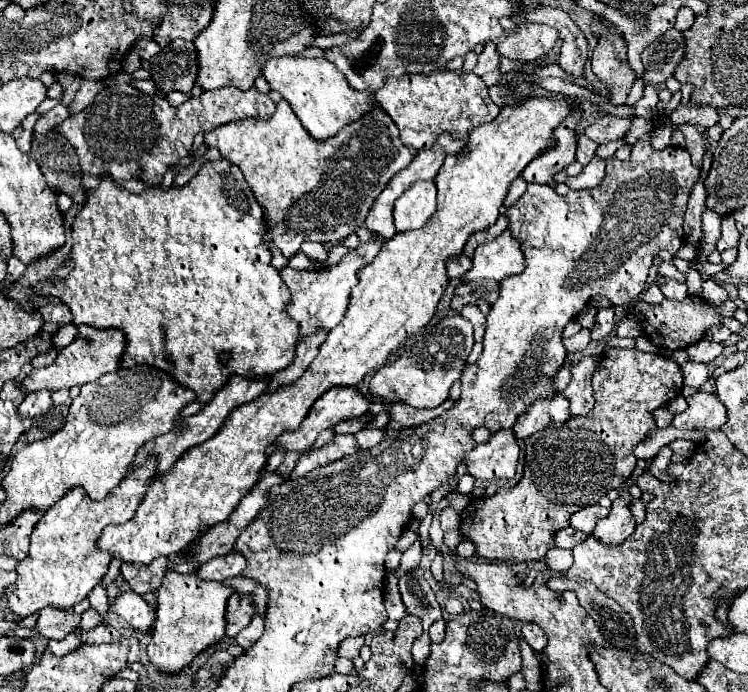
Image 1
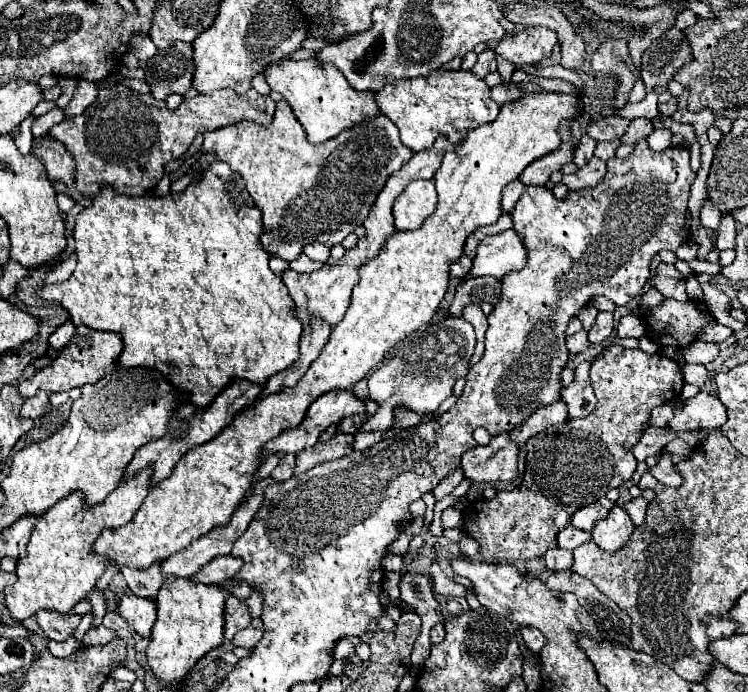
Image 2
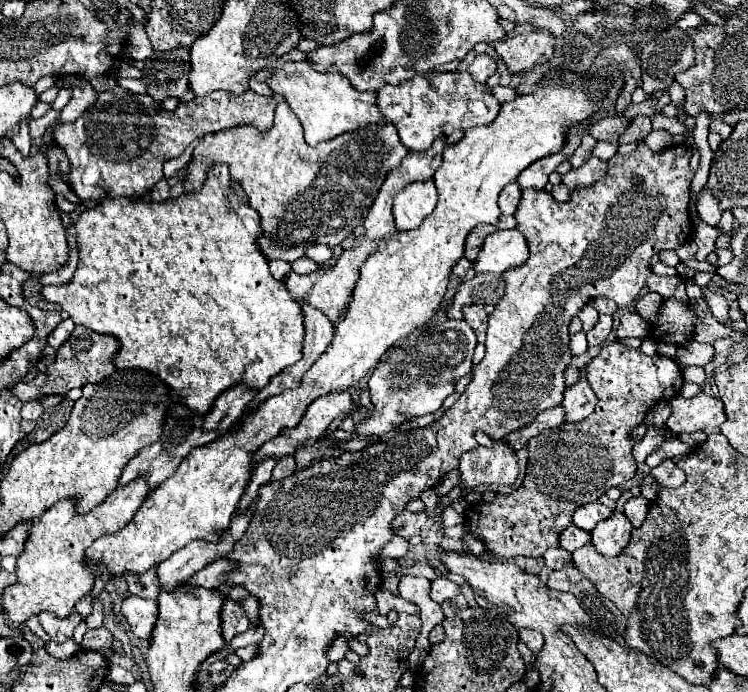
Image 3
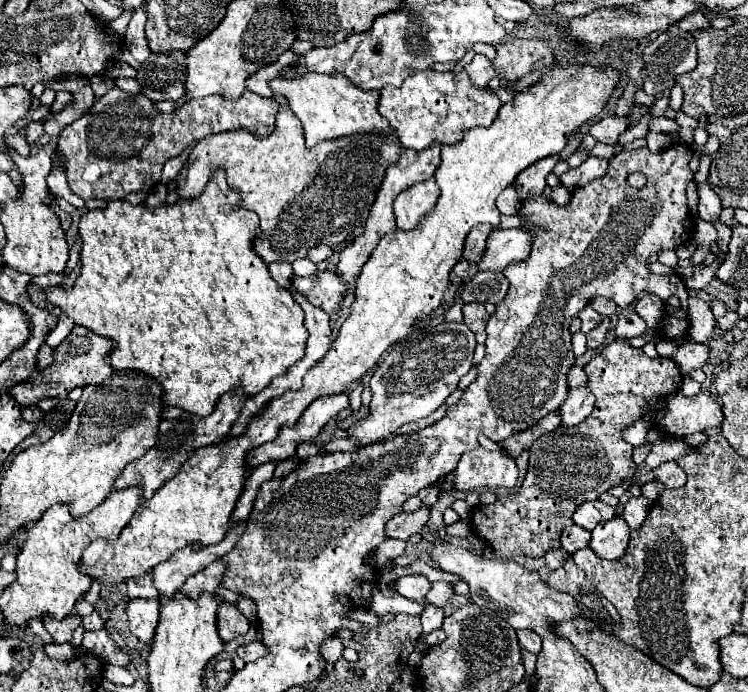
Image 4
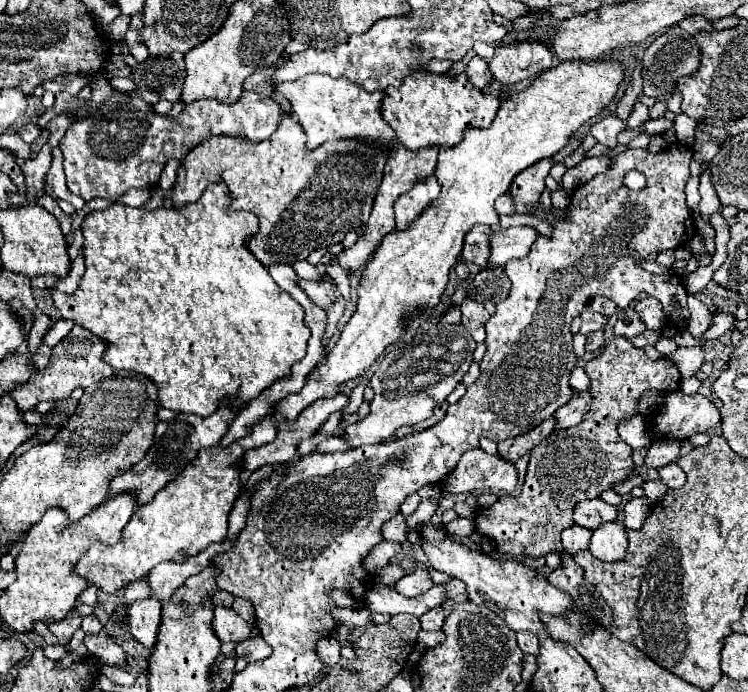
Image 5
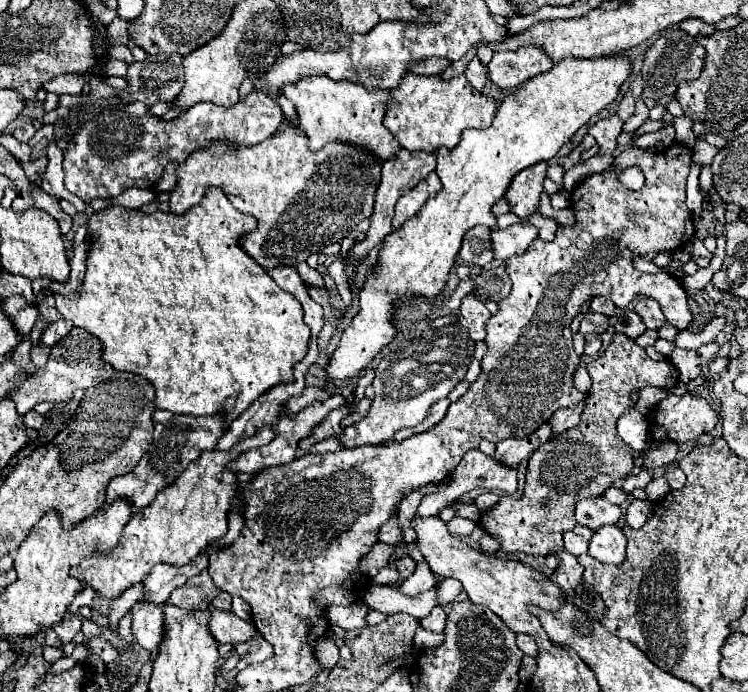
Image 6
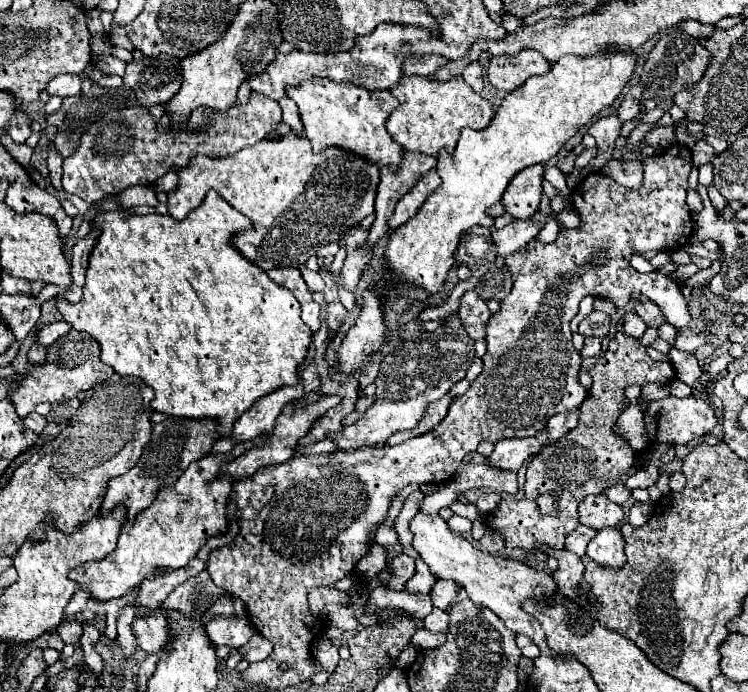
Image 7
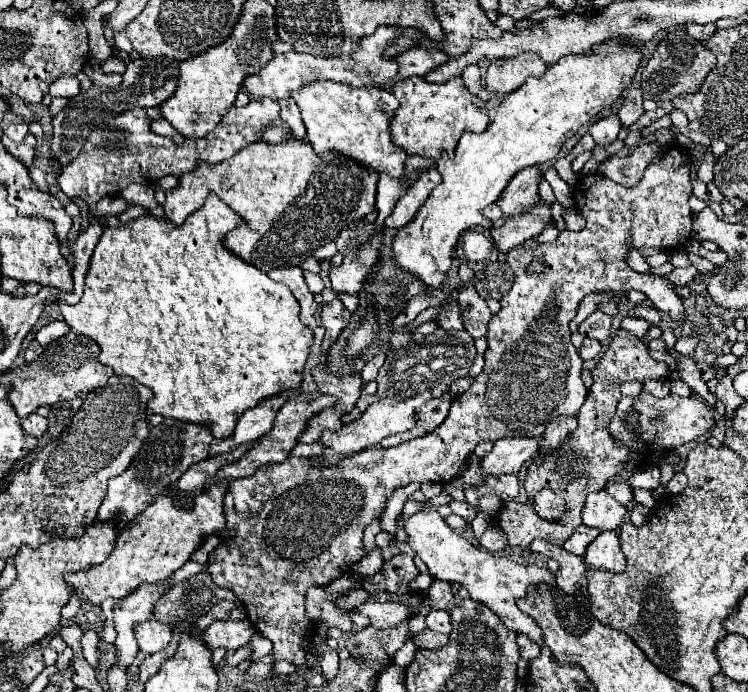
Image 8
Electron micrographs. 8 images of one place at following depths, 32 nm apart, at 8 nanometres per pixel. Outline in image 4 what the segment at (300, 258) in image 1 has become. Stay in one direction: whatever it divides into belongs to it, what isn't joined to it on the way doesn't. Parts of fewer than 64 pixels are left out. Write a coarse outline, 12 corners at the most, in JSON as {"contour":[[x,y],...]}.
{"contour":[[308,258],[294,262],[296,276],[314,276],[316,264]]}

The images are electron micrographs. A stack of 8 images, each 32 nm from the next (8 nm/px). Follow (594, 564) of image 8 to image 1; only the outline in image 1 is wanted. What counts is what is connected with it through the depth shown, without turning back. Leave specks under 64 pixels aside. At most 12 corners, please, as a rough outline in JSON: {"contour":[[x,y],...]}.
{"contour":[[618,498],[598,520],[594,538],[622,544],[636,528],[628,502]]}

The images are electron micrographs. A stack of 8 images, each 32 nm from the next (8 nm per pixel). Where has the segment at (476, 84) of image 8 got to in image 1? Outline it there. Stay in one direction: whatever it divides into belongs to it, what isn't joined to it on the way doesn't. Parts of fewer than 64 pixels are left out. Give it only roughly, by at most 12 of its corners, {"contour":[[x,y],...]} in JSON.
{"contour":[[496,44],[484,46],[474,74],[498,70],[500,56]]}

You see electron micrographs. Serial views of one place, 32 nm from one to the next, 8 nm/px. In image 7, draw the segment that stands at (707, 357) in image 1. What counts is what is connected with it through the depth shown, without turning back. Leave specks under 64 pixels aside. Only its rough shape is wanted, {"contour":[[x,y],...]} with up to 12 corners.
{"contour":[[670,350],[676,376],[706,394],[702,368],[694,354]]}

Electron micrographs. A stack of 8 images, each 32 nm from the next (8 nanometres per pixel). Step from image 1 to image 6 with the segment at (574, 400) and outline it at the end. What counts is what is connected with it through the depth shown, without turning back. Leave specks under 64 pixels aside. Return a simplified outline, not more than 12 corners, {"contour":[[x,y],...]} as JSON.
{"contour":[[584,400],[568,410],[552,414],[552,436],[580,422]]}

